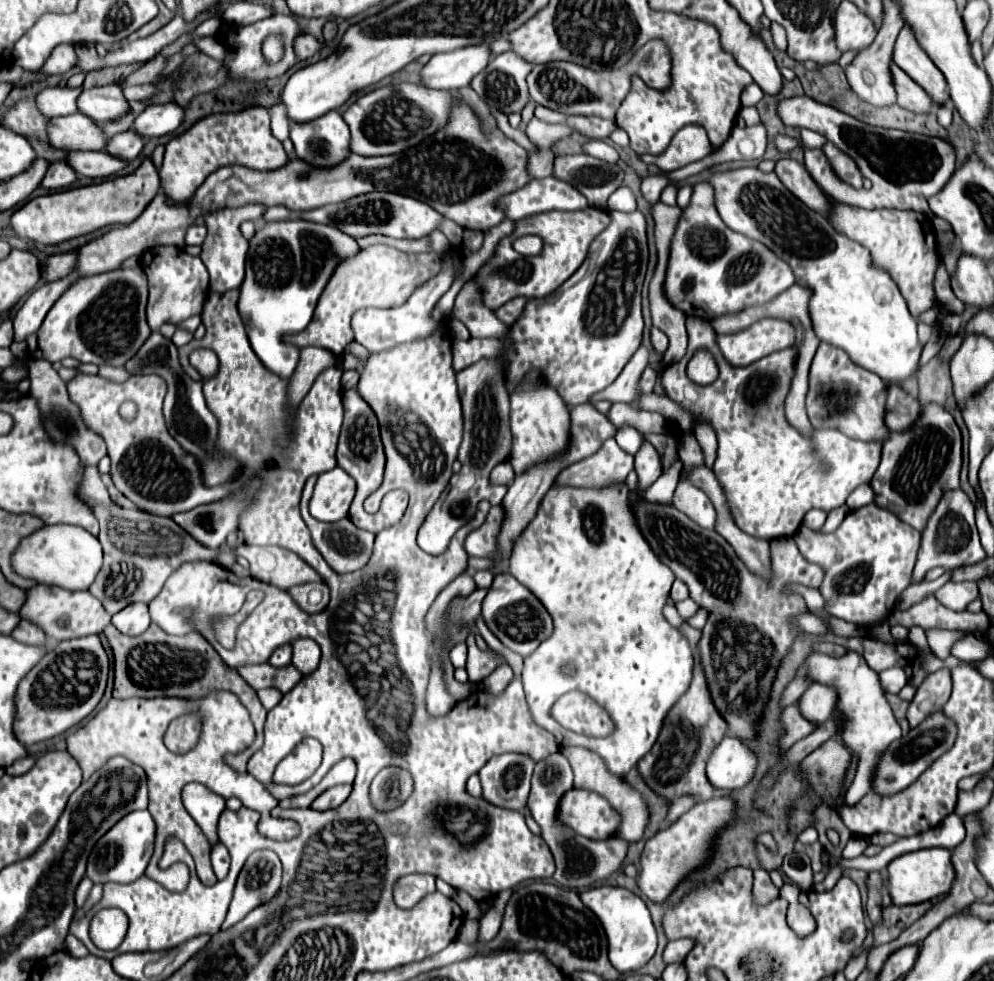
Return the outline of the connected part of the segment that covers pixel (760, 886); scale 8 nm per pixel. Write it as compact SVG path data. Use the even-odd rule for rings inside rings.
M764 868L754 870L754 900L758 904L766 904L778 896L778 888L772 884L770 874Z

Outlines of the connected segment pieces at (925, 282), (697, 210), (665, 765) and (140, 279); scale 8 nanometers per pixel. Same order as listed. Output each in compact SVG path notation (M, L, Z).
M830 202L828 218L838 232L846 234L848 238L852 238L852 240L860 242L864 248L868 248L872 264L876 268L886 270L892 276L892 280L898 284L900 294L904 296L912 316L920 316L922 312L936 306L934 276L940 266L940 258L936 252L936 234L927 216L914 212L914 210L892 210L892 208L864 210L864 208L856 208L856 206Z
M708 182L694 186L690 204L682 210L670 242L670 256L664 278L666 300L686 316L714 320L740 312L746 306L760 306L794 284L794 274L784 260L778 260L764 244L730 230L716 212L714 188Z
M684 622L678 632L690 642L690 648L694 652L694 676L688 690L680 696L678 704L674 704L666 714L660 736L652 750L638 762L638 770L644 776L646 784L666 798L676 798L680 794L696 794L700 800L708 800L716 798L718 790L706 780L704 768L716 744L728 734L728 724L716 710L704 678L704 668L698 656L698 640L702 636L702 630L696 630L688 622Z
M140 266L76 278L54 302L34 338L28 338L26 342L34 356L38 356L36 352L40 348L42 358L50 362L60 362L70 356L78 362L90 362L96 366L122 366L150 336L144 312L146 298L148 286Z

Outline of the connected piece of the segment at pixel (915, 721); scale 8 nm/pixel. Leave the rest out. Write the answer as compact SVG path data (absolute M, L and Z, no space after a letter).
M940 668L932 672L922 682L914 700L910 702L908 716L906 716L910 722L910 728L916 728L922 720L926 720L926 716L930 716L930 712L942 710L950 698L950 692L952 692L950 668Z

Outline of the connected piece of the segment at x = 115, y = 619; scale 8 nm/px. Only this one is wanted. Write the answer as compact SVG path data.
M134 602L112 616L112 624L126 636L138 636L150 626L148 604Z

